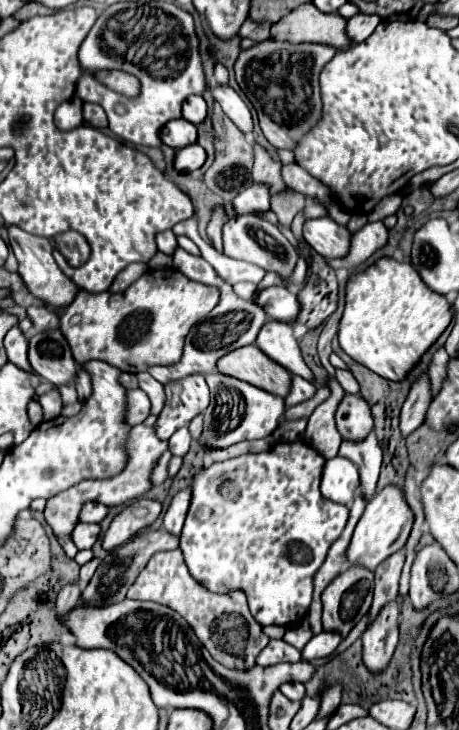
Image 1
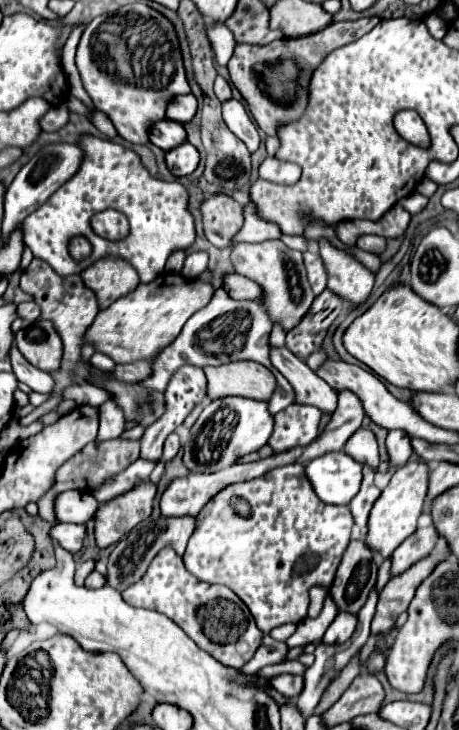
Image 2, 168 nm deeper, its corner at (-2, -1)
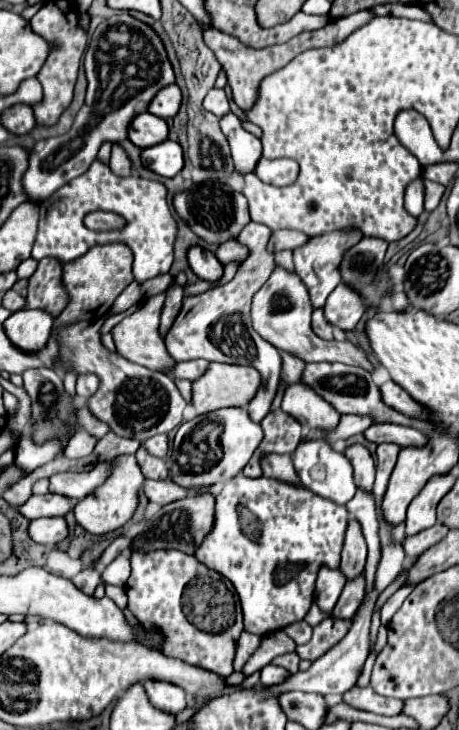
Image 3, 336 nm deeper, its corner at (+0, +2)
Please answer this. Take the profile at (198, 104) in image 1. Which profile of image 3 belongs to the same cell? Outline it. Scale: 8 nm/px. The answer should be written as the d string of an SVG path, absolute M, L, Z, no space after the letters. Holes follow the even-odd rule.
M170 84L170 86L162 88L162 92L158 92L158 96L154 96L148 112L156 114L160 118L172 118L178 114L180 104L182 104L182 92L176 84Z

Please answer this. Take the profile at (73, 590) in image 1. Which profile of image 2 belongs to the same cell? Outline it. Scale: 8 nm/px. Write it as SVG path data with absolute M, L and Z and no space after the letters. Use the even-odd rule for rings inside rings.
M88 559L88 561L84 561L84 563L78 565L78 569L76 569L76 577L74 577L76 585L84 585L84 579L94 571L94 565L96 565L94 559Z

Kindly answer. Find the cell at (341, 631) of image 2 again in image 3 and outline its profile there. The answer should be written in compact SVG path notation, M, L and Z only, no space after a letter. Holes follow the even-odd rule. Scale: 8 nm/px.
M362 576L362 580L346 582L346 586L342 590L342 596L332 610L332 618L350 620L356 614L362 598L364 598L364 576Z

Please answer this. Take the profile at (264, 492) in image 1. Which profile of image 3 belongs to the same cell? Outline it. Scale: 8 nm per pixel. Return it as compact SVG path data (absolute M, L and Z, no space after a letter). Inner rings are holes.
M244 474L234 476L224 484L216 496L214 526L196 548L194 556L206 568L228 578L238 596L244 612L244 630L264 636L264 632L280 630L296 620L302 620L314 600L314 582L322 566L338 568L344 532L348 528L348 510L334 504L308 488L288 484L276 478L248 478Z

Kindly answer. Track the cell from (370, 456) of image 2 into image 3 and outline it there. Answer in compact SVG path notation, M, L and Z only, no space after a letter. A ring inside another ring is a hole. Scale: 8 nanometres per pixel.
M352 444L346 448L346 458L352 462L354 466L354 480L360 488L372 490L374 484L374 458L370 454L370 450L362 444Z

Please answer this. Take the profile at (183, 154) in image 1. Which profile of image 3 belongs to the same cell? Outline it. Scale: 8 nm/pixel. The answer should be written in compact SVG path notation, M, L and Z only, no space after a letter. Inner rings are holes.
M164 140L162 144L142 150L142 162L152 172L172 178L184 168L184 150L174 140Z

